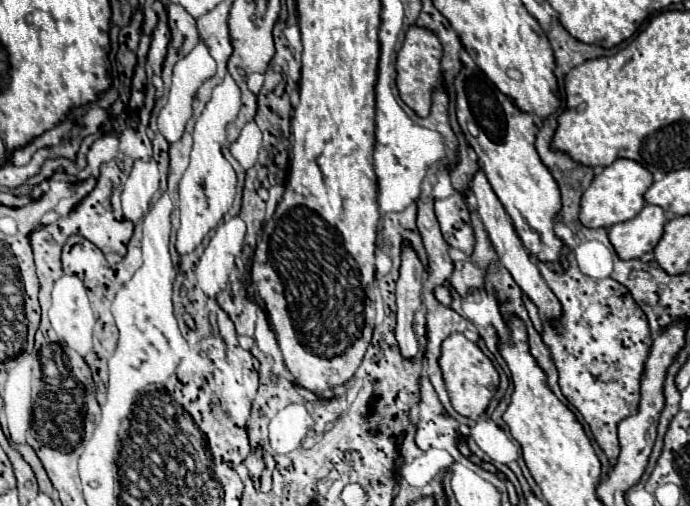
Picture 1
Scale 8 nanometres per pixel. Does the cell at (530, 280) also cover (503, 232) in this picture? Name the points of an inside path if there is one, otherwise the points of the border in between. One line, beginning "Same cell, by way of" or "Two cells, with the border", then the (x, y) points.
Same cell, by way of (518, 256)

